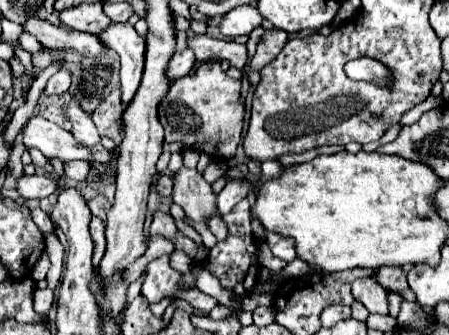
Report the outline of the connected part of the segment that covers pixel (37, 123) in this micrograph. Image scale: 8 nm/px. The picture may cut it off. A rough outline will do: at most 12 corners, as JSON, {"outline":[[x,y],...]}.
{"outline":[[33,116],[23,144],[47,158],[113,162],[101,144],[87,150],[61,126]]}

